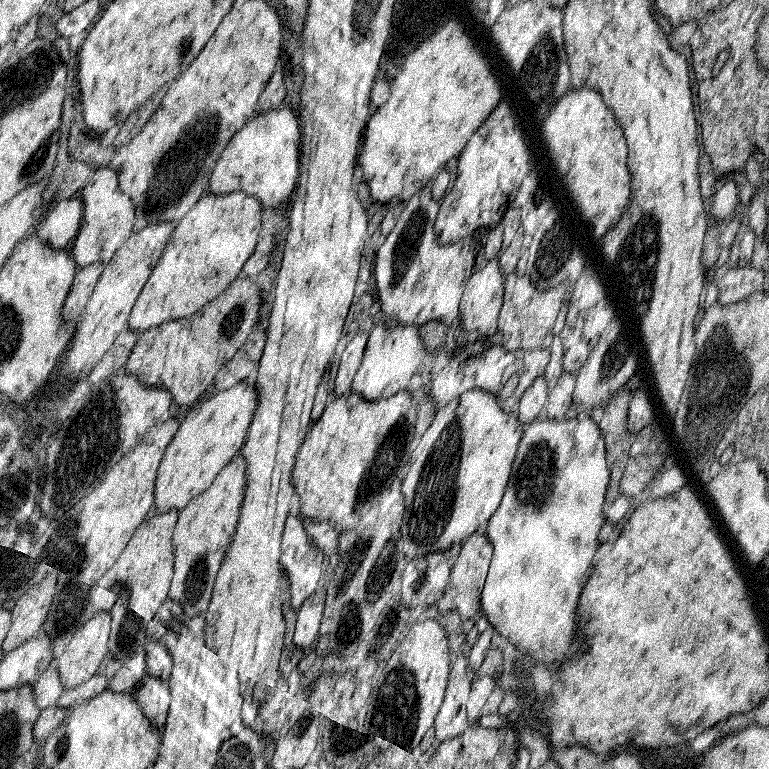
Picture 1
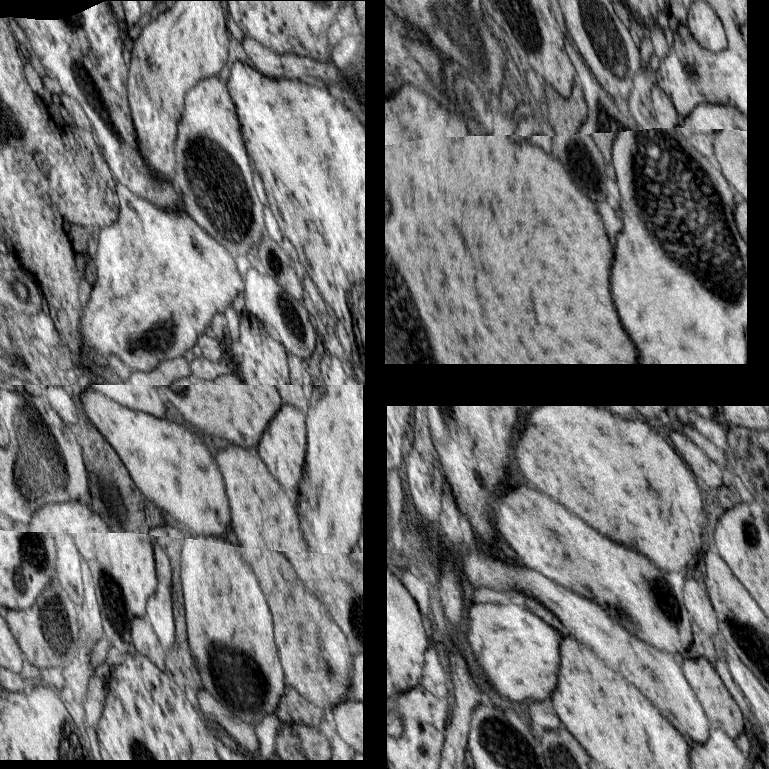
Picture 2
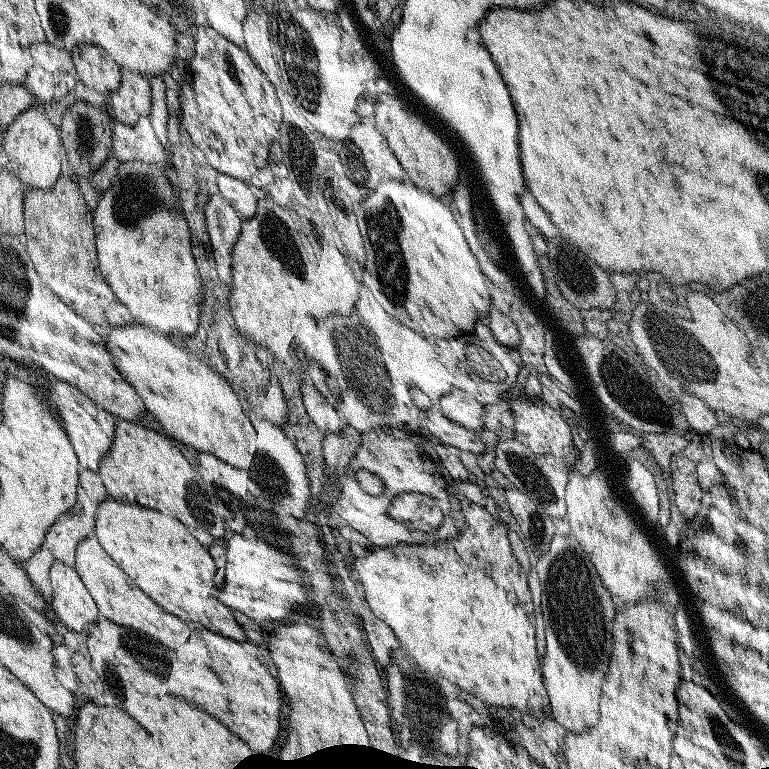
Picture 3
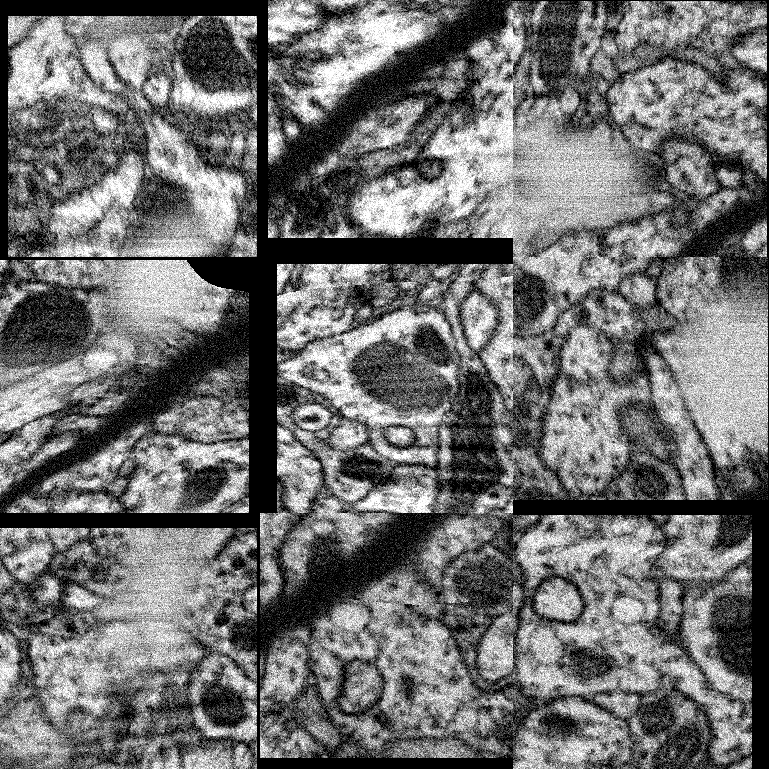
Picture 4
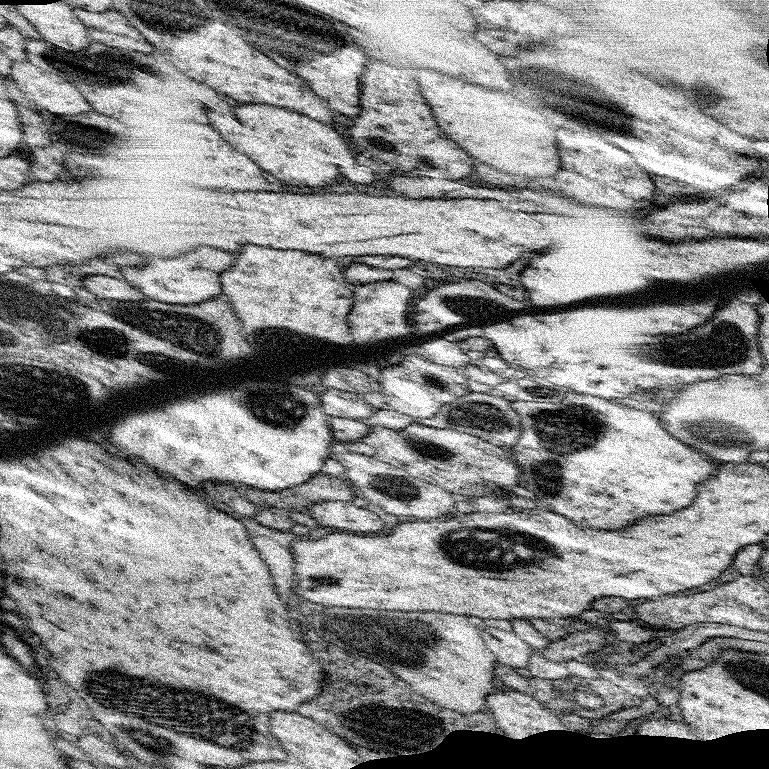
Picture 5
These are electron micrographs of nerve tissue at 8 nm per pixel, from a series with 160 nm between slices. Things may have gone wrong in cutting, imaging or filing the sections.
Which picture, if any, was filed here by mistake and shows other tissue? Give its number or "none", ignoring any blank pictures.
4

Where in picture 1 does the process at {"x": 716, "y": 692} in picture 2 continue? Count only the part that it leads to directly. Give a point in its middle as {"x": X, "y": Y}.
{"x": 109, "y": 217}

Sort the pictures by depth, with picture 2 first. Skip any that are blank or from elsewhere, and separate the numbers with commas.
2, 3, 1, 5

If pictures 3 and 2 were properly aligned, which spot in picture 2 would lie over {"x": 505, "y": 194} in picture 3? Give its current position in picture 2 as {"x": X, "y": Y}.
{"x": 632, "y": 221}

